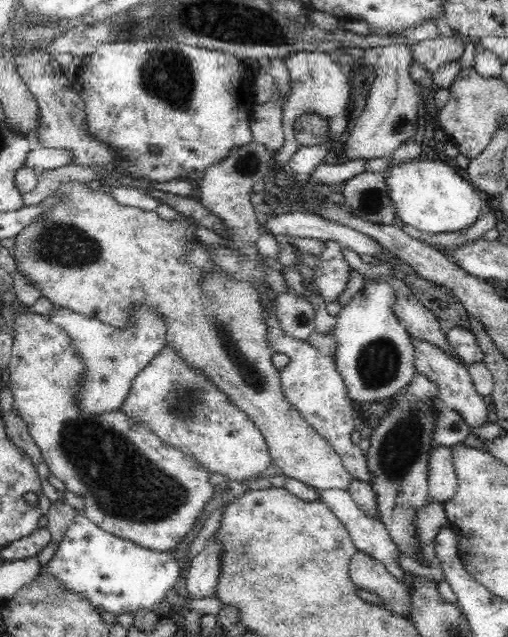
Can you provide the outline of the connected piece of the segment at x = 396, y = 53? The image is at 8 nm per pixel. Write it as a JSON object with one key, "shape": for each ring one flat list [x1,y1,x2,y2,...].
{"shape":[[401,41,385,47,365,49,361,63,370,67,374,76,361,115,349,135,346,135,343,149,345,158,383,158,392,159,399,155,401,146,413,138,417,132,419,90,409,77,412,64,410,47]]}

